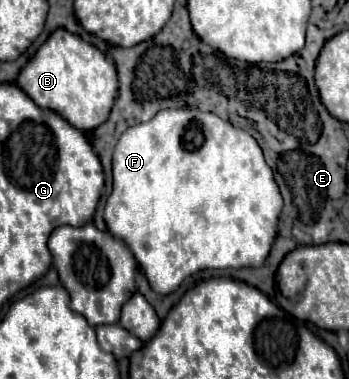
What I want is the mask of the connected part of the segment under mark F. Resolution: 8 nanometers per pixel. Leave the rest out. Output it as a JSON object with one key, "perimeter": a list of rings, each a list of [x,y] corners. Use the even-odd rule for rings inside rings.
{"perimeter":[[[184,107],[184,109],[162,109],[162,113],[156,113],[150,121],[132,125],[122,133],[122,137],[118,139],[116,149],[114,149],[112,173],[114,173],[114,187],[112,187],[112,193],[110,193],[110,197],[106,201],[106,209],[104,209],[106,227],[114,237],[122,239],[130,247],[130,251],[134,253],[134,257],[136,257],[140,269],[144,271],[150,287],[156,293],[168,295],[168,293],[176,291],[180,287],[180,283],[186,277],[194,275],[196,271],[260,267],[266,261],[266,257],[272,249],[272,243],[276,239],[278,215],[282,211],[282,195],[280,195],[280,189],[278,189],[278,183],[274,179],[270,165],[264,161],[260,145],[256,143],[256,139],[248,131],[234,127],[232,123],[220,119],[214,113],[204,113],[204,111],[188,109],[188,107]]]}

